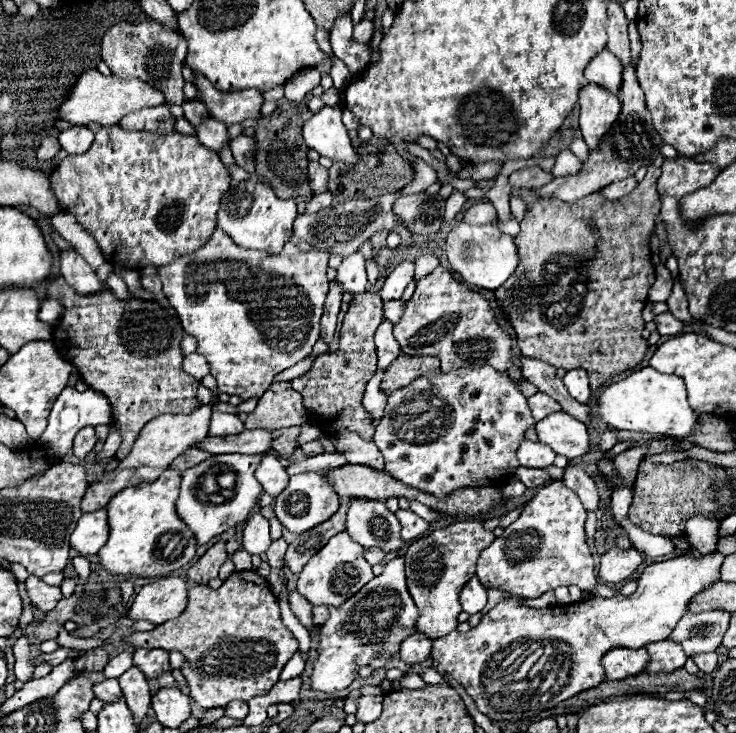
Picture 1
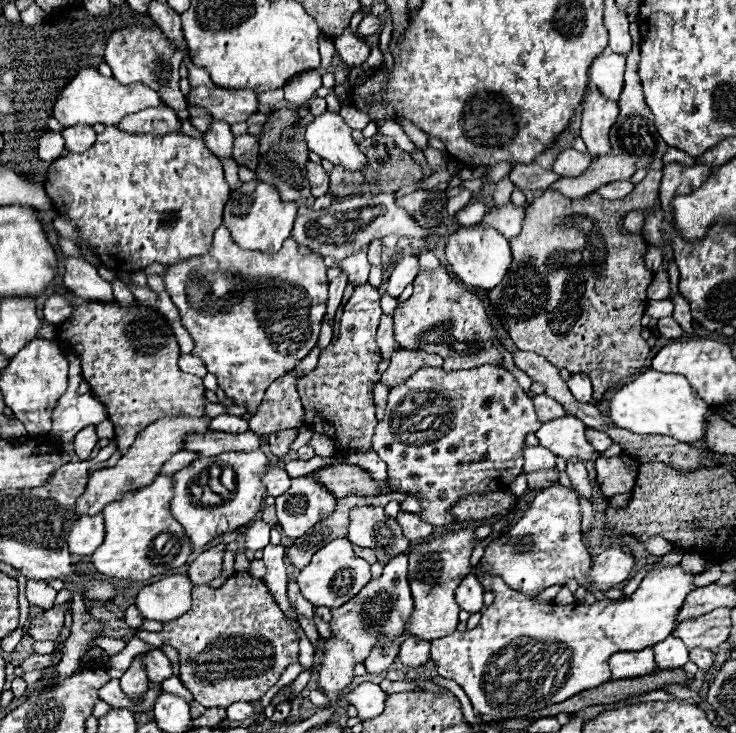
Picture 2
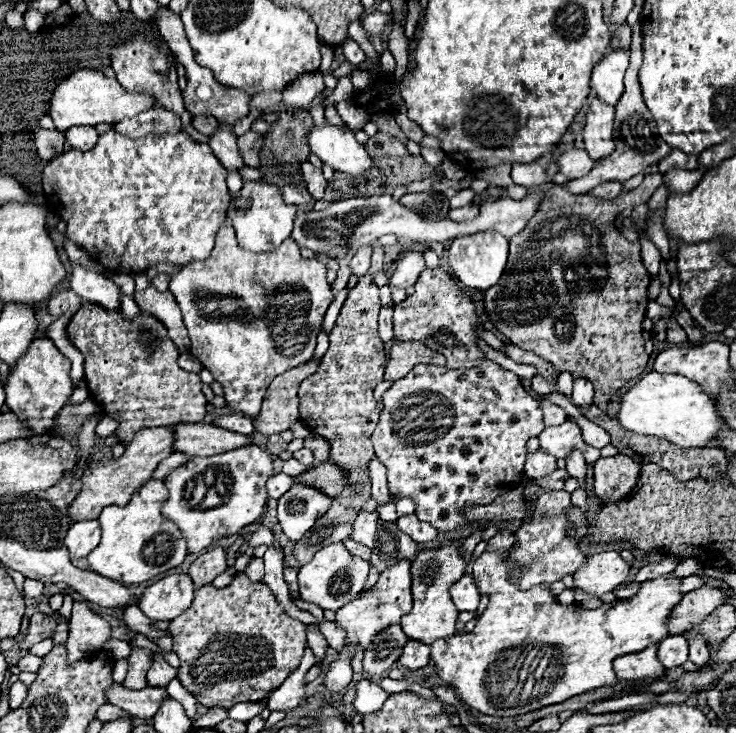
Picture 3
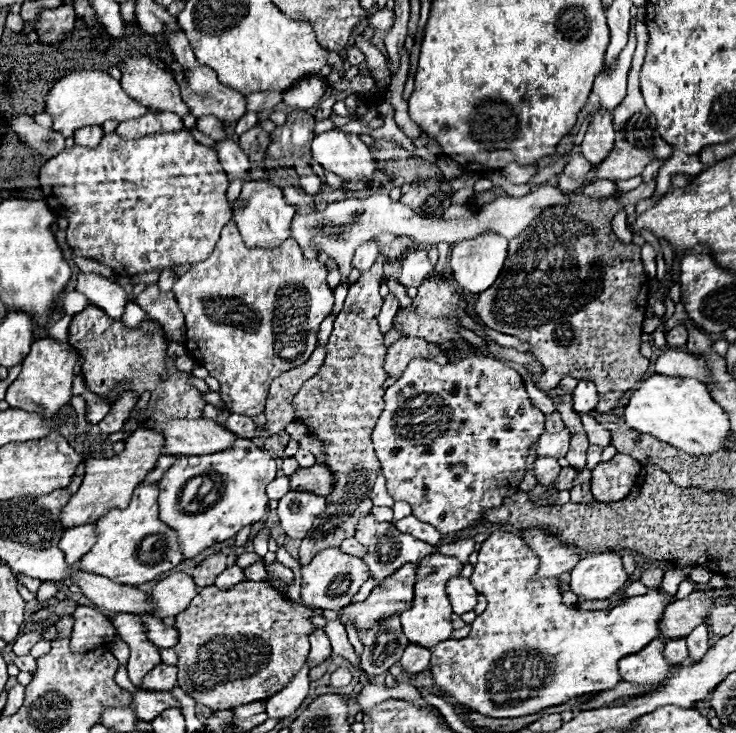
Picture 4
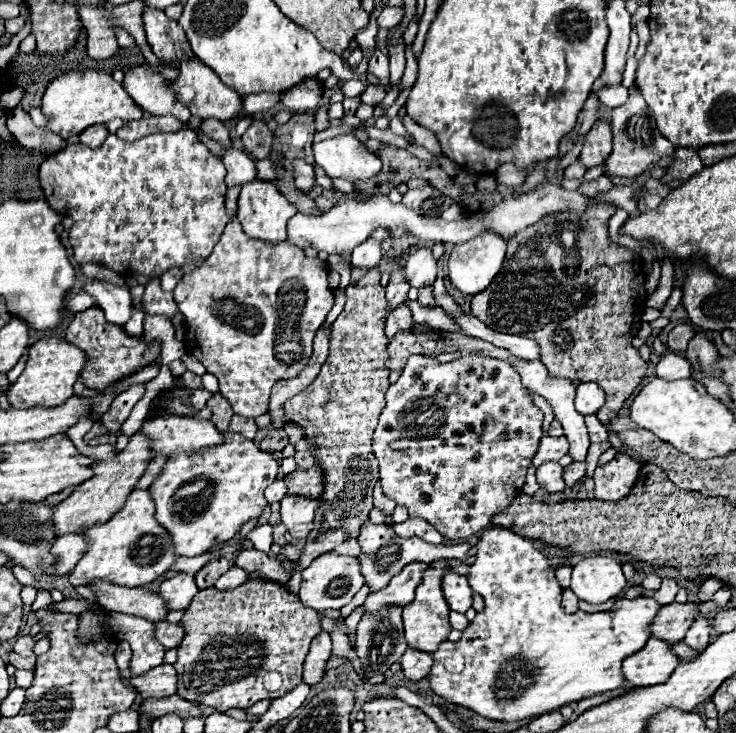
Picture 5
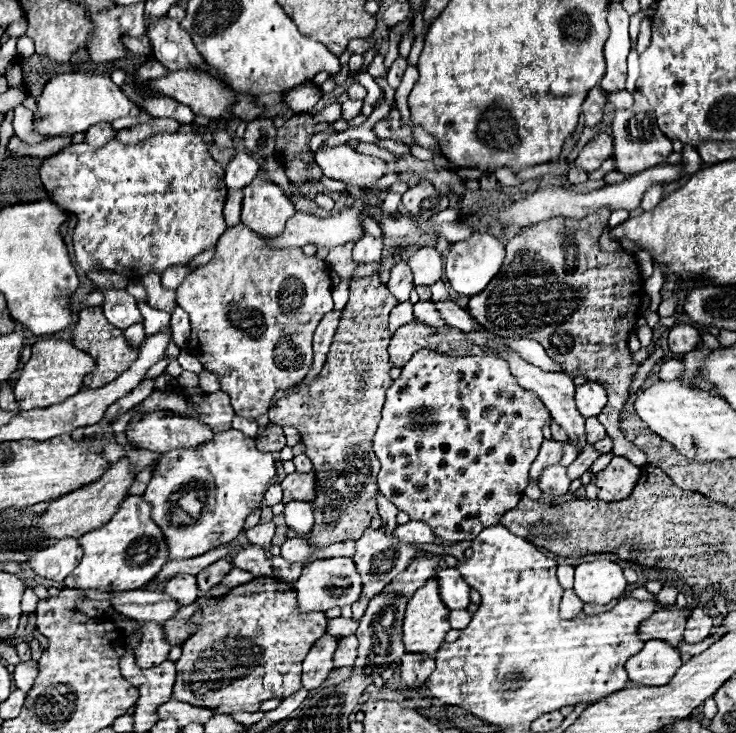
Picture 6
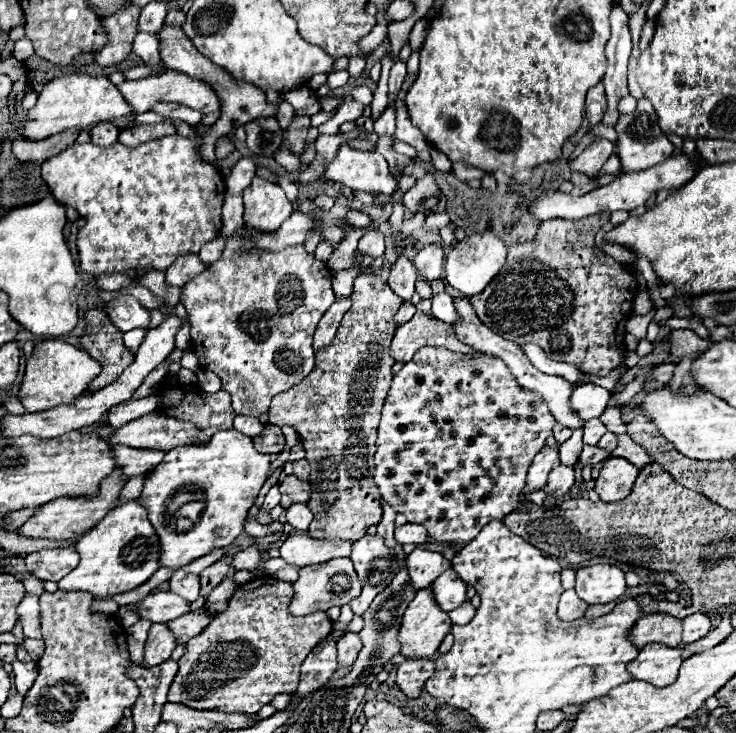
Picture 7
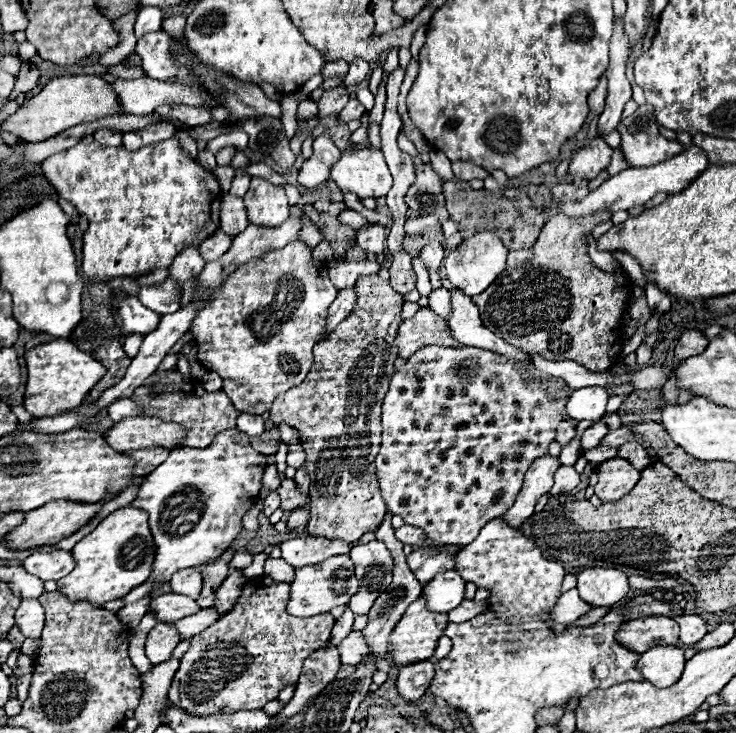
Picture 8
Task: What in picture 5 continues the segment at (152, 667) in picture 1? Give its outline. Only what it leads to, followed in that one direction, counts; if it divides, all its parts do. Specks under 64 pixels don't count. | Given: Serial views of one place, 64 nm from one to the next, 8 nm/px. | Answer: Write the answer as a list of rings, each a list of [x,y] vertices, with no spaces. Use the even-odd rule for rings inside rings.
[[[160,664],[140,676],[134,676],[130,668],[122,668],[122,676],[130,680],[142,698],[168,698],[176,692],[176,670],[172,664]]]

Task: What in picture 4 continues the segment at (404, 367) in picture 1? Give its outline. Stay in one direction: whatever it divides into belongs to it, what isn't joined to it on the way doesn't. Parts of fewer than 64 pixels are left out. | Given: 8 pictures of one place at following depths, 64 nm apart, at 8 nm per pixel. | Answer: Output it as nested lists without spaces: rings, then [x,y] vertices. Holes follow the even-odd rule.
[[[402,336],[400,340],[396,340],[386,354],[386,372],[390,376],[400,376],[408,362],[412,358],[430,358],[434,360],[436,356],[440,356],[442,350],[440,346],[434,346],[432,342],[426,342],[424,338],[406,338]]]

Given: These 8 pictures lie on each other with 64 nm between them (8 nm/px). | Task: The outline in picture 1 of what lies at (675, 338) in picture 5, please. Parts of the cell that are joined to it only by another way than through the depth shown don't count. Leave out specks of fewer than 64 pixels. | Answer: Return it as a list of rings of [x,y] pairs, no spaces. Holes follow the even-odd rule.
[[[670,312],[656,316],[654,322],[656,322],[656,328],[662,336],[674,336],[674,334],[680,334],[680,330],[682,330],[682,322],[676,320]]]

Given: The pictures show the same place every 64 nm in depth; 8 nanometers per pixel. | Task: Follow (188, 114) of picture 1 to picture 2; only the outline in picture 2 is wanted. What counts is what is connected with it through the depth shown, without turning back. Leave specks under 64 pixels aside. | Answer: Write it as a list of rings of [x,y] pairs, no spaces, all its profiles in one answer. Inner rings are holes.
[[[192,106],[188,110],[190,110],[190,122],[192,122],[192,126],[196,130],[200,130],[200,132],[206,132],[210,128],[210,124],[212,124],[212,116],[204,108],[194,108]]]

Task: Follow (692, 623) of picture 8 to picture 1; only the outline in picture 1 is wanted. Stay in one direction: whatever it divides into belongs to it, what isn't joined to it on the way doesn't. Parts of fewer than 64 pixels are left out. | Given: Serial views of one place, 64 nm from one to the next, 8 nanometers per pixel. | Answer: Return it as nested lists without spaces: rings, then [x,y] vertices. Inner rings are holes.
[[[706,652],[706,654],[696,654],[694,656],[694,662],[696,662],[696,666],[702,670],[702,672],[706,672],[706,674],[710,674],[714,668],[716,668],[716,654],[714,652]]]

